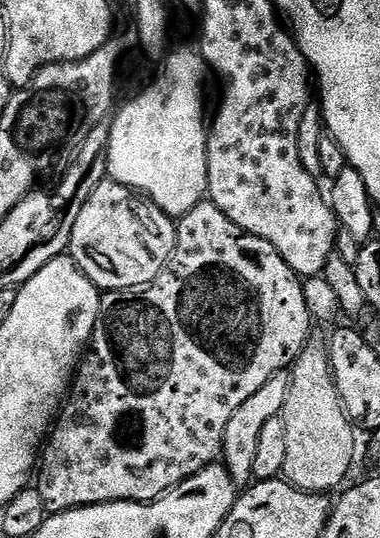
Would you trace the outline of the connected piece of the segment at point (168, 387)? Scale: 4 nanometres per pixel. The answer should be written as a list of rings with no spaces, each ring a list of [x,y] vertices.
[[[209,201],[197,203],[188,214],[181,216],[176,223],[178,242],[166,268],[154,278],[153,283],[132,291],[108,291],[102,295],[102,304],[98,320],[94,326],[94,337],[88,344],[88,350],[77,368],[64,403],[64,413],[57,416],[48,442],[40,455],[40,466],[36,471],[36,486],[40,497],[44,497],[47,512],[71,511],[77,507],[91,507],[97,503],[153,503],[160,496],[166,495],[174,487],[180,486],[185,479],[190,479],[210,466],[222,454],[224,428],[228,420],[252,393],[258,392],[268,377],[293,368],[298,355],[311,342],[310,326],[312,320],[308,313],[308,304],[304,301],[303,280],[276,253],[268,241],[241,231],[216,205]]]

